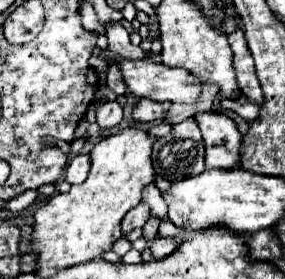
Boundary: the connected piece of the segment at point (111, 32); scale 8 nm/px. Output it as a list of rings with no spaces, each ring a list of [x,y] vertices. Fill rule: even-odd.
[[[107,22],[105,24],[105,36],[107,36],[107,44],[109,44],[109,50],[113,54],[119,54],[123,58],[129,58],[129,60],[141,60],[141,58],[151,58],[153,62],[161,62],[161,56],[159,54],[151,54],[151,52],[143,52],[141,48],[133,46],[129,42],[129,34],[127,30],[121,26],[121,24],[115,24],[115,22]]]

